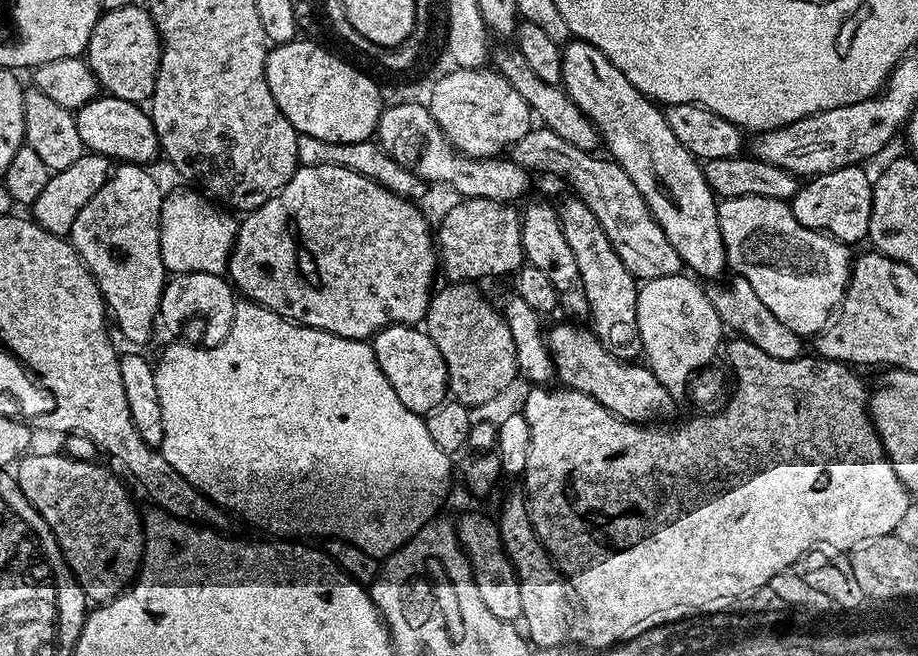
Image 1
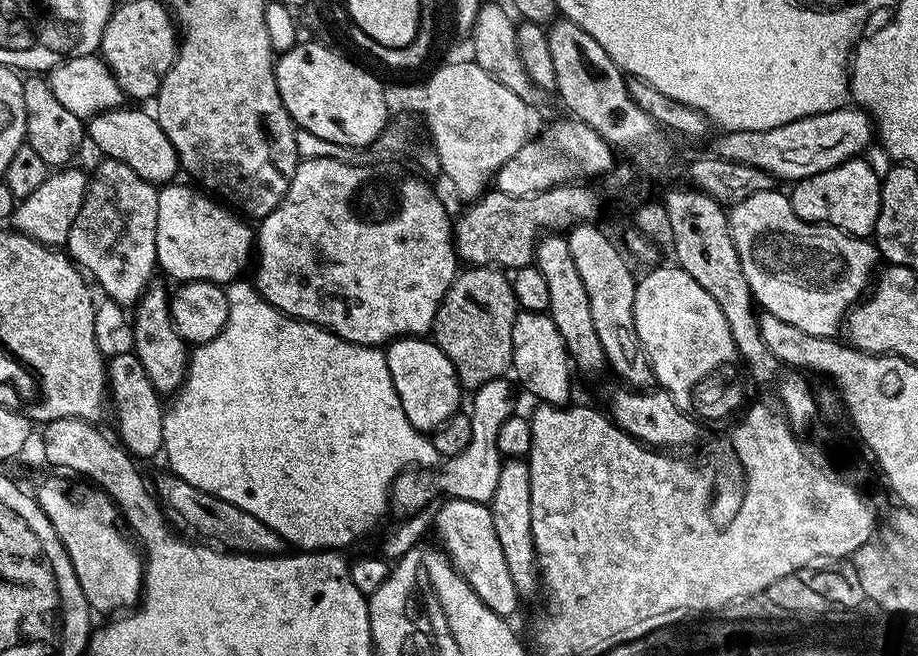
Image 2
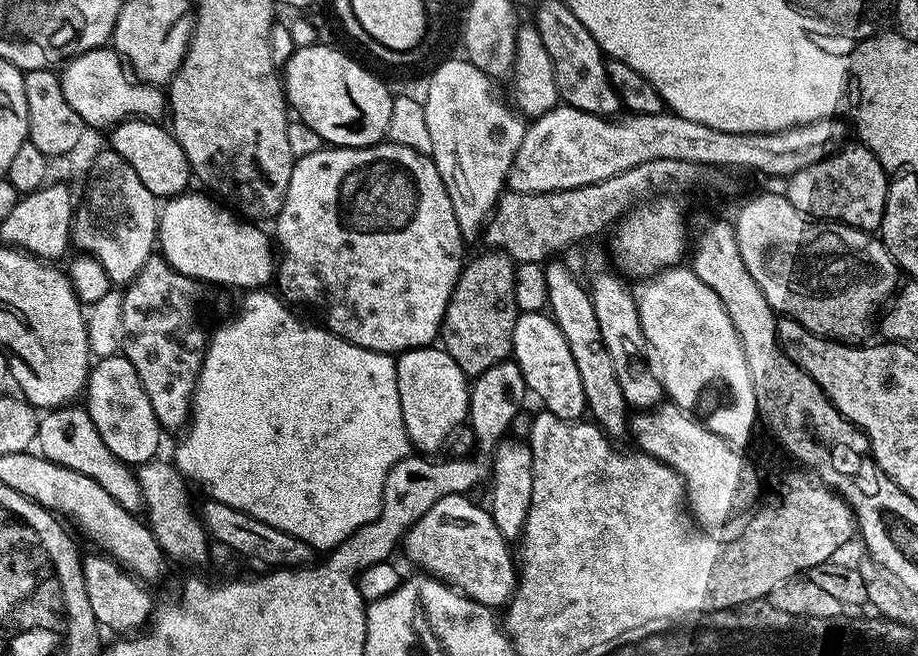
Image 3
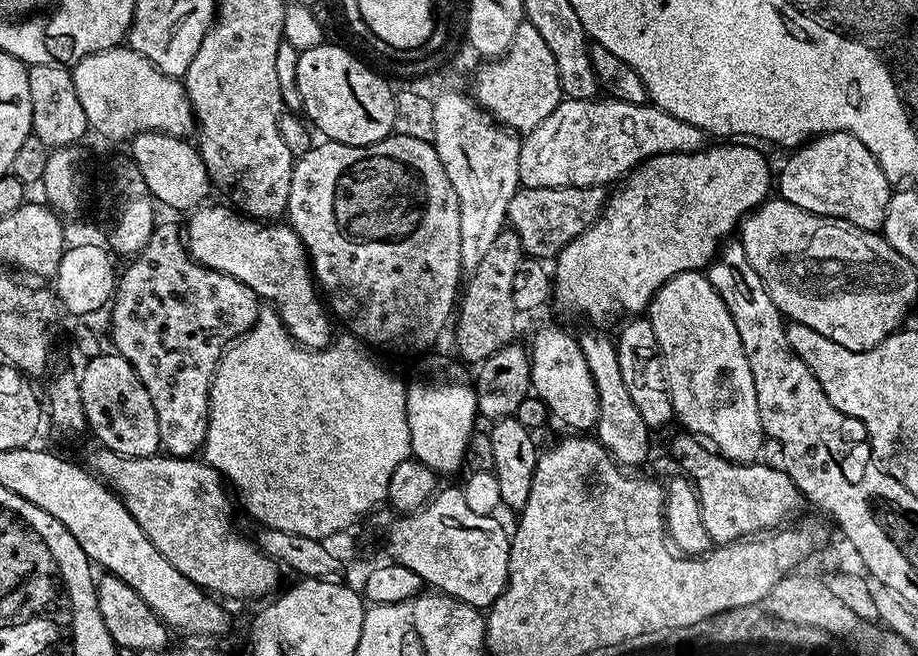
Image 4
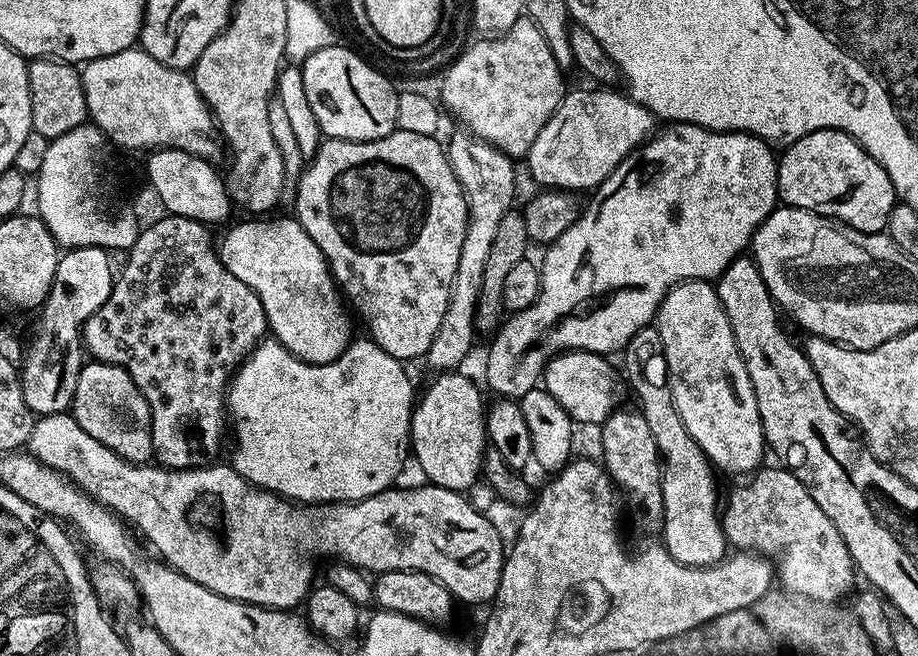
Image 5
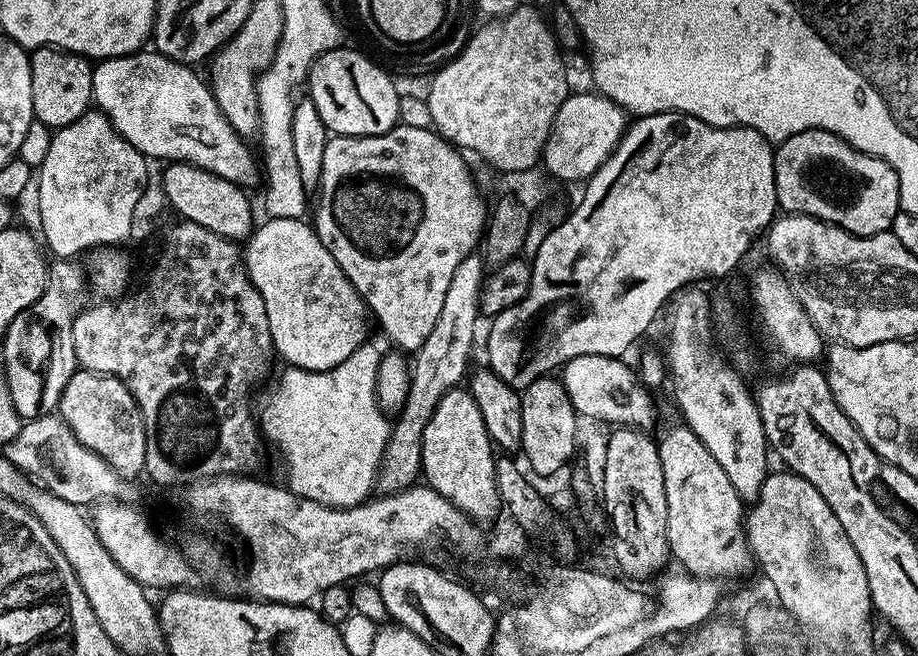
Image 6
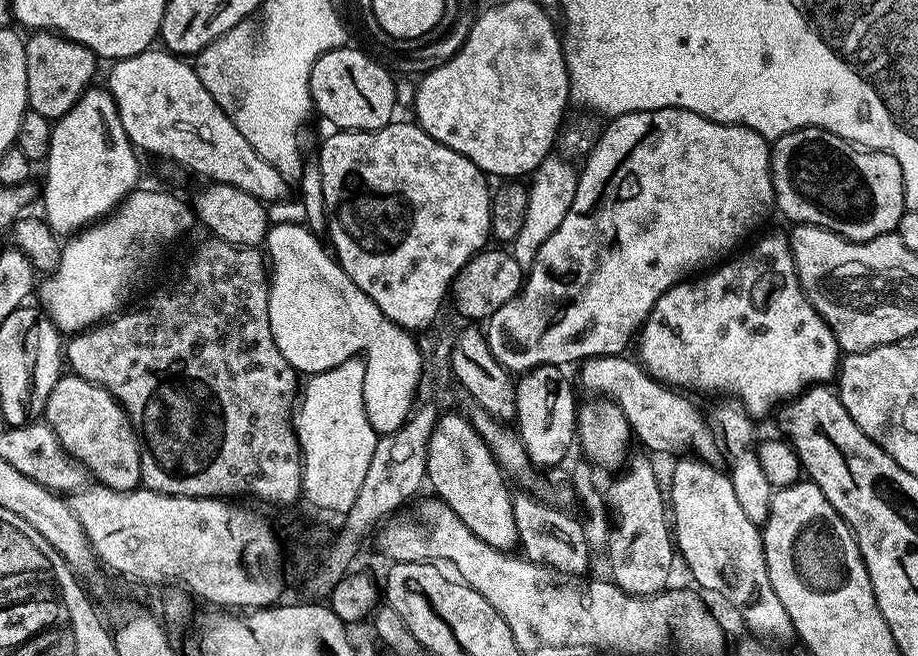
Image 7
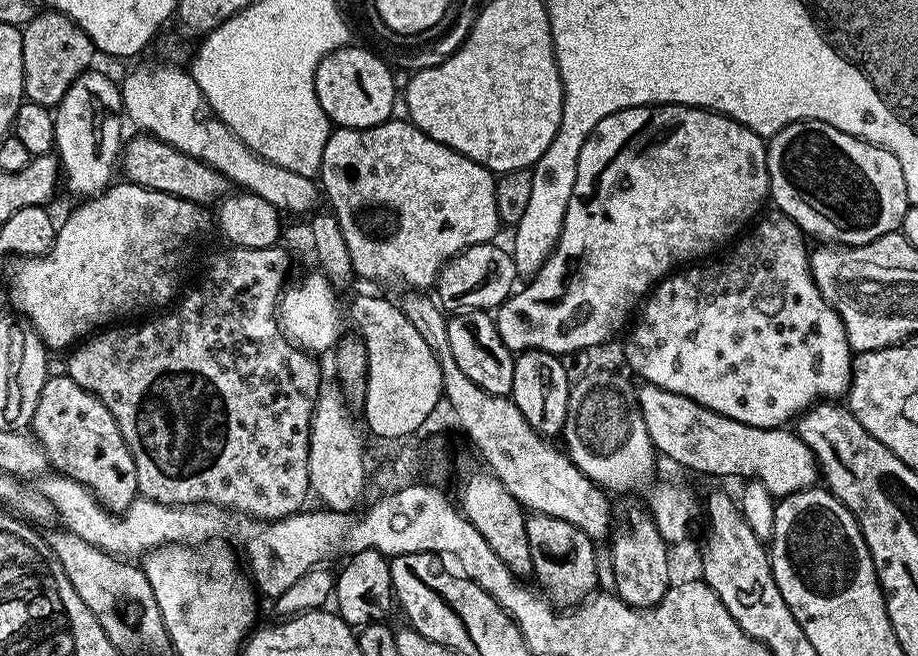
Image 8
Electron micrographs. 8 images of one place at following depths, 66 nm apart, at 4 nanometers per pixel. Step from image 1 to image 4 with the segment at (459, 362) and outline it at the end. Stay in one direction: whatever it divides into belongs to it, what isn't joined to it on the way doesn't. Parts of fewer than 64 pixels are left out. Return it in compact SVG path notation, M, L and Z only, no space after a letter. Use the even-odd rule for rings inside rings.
M503 230L491 243L490 250L483 256L478 268L467 277L458 296L458 311L454 316L456 348L460 351L461 361L479 366L517 339L518 313L514 302L514 278L518 274L518 262L525 258L524 247L516 233Z

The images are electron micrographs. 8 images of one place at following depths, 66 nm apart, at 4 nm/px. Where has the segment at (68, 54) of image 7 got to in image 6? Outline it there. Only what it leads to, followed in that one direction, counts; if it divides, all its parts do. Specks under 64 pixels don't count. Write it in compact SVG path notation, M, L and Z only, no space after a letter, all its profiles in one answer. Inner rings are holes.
M37 48L30 56L30 98L32 99L32 115L35 120L46 127L57 130L66 127L75 119L87 112L92 99L93 65L85 57L73 52L63 52L61 48Z

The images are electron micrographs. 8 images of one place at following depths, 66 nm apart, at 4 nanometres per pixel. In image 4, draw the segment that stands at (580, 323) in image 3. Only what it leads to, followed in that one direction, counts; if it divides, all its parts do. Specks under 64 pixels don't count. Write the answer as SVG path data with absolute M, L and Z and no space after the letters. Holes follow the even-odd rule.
M604 332L579 333L578 339L582 350L582 358L586 360L586 366L590 370L590 378L594 378L594 390L598 394L598 418L594 429L595 439L600 441L602 447L610 453L617 464L632 466L628 464L642 463L647 458L648 451L652 448L653 433L646 426L646 422L642 422L642 414L638 414L638 410L622 382L622 370L618 367L615 339L611 335L608 337Z

